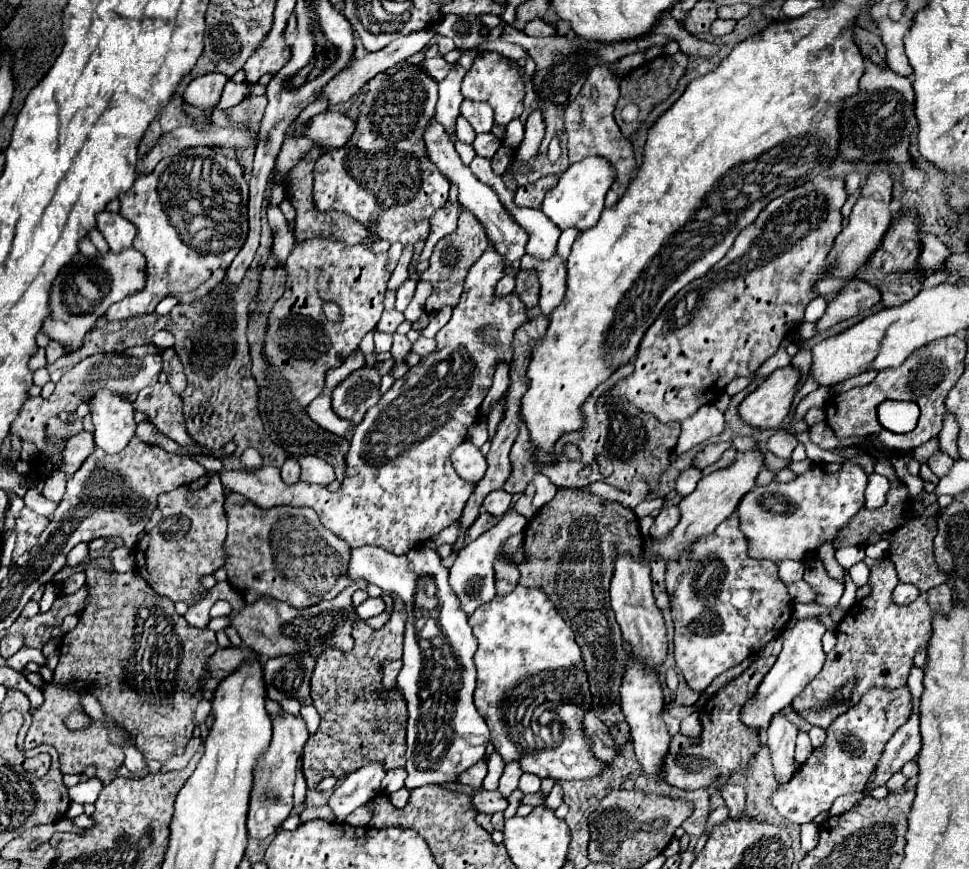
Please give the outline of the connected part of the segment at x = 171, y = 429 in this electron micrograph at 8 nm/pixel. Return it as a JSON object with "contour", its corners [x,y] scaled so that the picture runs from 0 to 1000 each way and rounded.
{"contour":[[[161,441],[147,448],[142,452],[142,459],[138,461],[138,471],[149,475],[165,498],[169,498],[184,512],[200,512],[190,494],[188,459],[173,445],[173,441]]]}

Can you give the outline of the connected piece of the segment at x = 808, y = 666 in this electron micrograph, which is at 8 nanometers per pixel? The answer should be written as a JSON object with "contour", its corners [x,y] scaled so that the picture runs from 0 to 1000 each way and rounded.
{"contour":[[[842,712],[824,715],[819,722],[815,722],[807,728],[807,749],[803,754],[801,765],[791,774],[784,791],[778,795],[778,800],[766,814],[764,827],[770,837],[788,846],[797,825],[803,818],[807,818],[809,814],[813,814],[815,807],[846,774],[850,758],[852,758],[852,754],[848,749],[848,731],[850,728],[852,728],[852,724]]]}

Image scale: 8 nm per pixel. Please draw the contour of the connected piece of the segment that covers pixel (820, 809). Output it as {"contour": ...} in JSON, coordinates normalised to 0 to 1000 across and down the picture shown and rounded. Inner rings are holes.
{"contour":[[[937,788],[921,795],[908,791],[894,795],[892,804],[888,804],[883,814],[875,816],[859,832],[859,837],[852,839],[850,857],[840,862],[834,876],[824,883],[819,894],[795,915],[795,924],[809,942],[828,949],[838,947],[842,938],[857,933],[857,926],[863,917],[892,910],[912,864],[912,857],[937,830],[941,814],[943,807]]]}

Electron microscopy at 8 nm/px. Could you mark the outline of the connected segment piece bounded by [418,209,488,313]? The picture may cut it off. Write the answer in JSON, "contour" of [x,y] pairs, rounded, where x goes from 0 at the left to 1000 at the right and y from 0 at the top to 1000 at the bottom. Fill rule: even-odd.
{"contour":[[[479,241],[473,252],[473,264],[448,282],[446,296],[442,298],[444,307],[431,316],[433,323],[446,326],[446,337],[440,344],[440,353],[438,353],[440,360],[450,360],[452,356],[456,356],[460,351],[471,353],[471,349],[475,346],[475,339],[477,339],[481,314],[493,300],[493,296],[502,289],[502,284],[504,284],[504,273],[502,273],[499,261],[493,257],[493,252],[485,243]]]}

